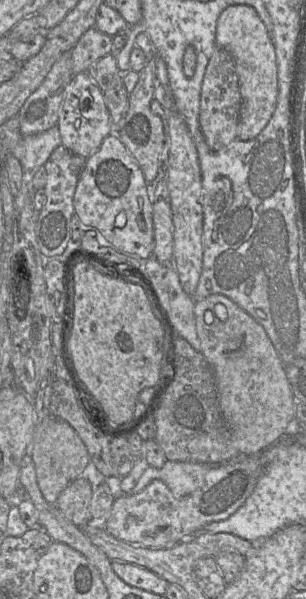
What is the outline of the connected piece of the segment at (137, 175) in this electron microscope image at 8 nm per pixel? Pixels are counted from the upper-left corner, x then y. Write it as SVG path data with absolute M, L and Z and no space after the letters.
M111 133L107 136L99 149L86 158L85 166L79 176L73 196L74 214L86 226L91 226L108 242L108 246L130 256L137 256L146 260L153 254L154 226L153 207L149 198L149 184L134 157L122 142Z

